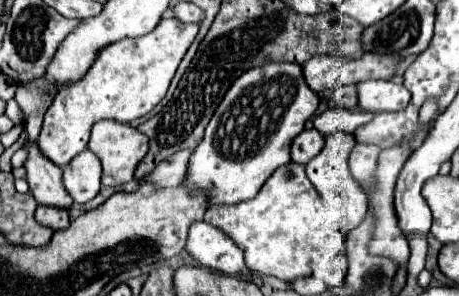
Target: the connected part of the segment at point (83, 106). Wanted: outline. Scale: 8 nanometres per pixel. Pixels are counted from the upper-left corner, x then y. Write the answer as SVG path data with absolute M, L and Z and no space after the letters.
M167 18L141 38L123 38L99 50L91 68L79 82L63 84L59 88L37 138L41 152L63 168L87 148L89 130L95 122L109 118L127 124L151 112L163 100L171 78L197 32L199 24L183 24L177 18Z

